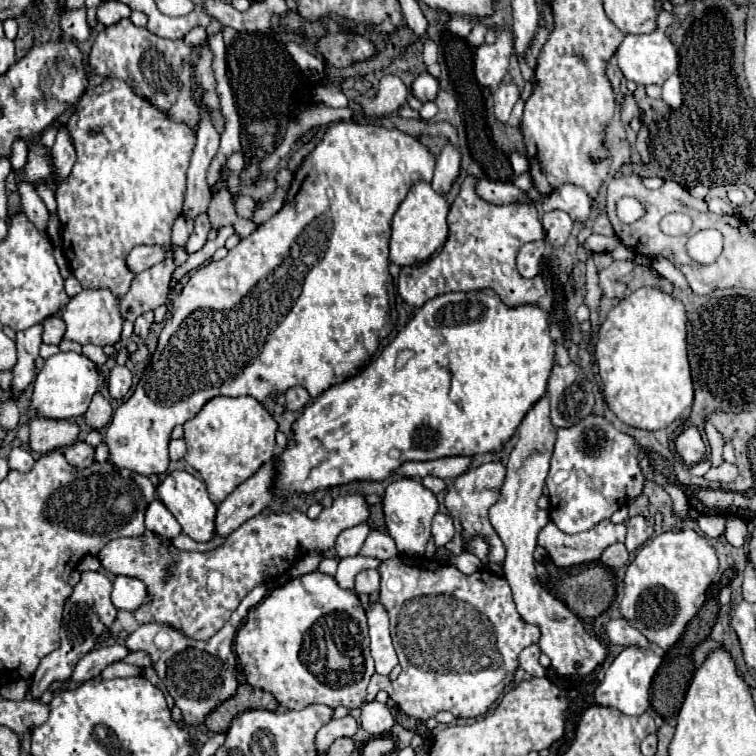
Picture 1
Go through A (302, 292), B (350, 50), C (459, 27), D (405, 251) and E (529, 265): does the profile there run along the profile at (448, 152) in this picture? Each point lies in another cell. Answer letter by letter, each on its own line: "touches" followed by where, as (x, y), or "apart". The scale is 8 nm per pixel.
A: touches (433, 170)
B: apart
C: apart
D: touches (435, 190)
E: apart

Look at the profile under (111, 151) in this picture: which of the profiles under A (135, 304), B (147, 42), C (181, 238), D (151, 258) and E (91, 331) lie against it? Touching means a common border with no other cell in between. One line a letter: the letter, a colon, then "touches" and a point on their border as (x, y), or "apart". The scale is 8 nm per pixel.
A: touches (129, 287)
B: touches (151, 102)
C: touches (172, 227)
D: touches (132, 249)
E: touches (104, 287)

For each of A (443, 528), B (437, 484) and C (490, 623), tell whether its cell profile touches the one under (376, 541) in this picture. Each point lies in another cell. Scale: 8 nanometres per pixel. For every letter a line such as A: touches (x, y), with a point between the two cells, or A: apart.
A: apart
B: apart
C: touches (390, 557)

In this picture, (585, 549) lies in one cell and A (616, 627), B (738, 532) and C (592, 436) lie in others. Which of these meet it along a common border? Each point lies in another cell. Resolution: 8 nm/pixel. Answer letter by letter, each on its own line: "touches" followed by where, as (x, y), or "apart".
A: apart
B: apart
C: touches (578, 531)

